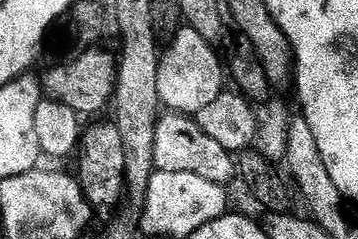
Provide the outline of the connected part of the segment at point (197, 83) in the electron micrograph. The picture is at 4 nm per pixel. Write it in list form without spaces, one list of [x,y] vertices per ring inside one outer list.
[[[186,25],[180,26],[180,31],[171,39],[171,44],[165,47],[159,60],[157,73],[157,89],[159,102],[168,112],[182,113],[194,117],[205,105],[217,101],[224,90],[225,67],[215,56],[212,44],[205,41],[199,33]]]

